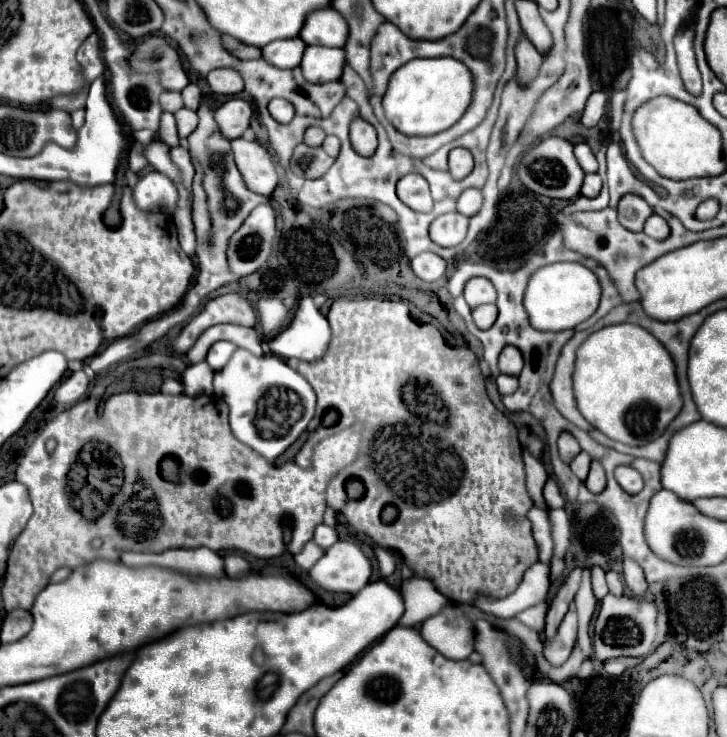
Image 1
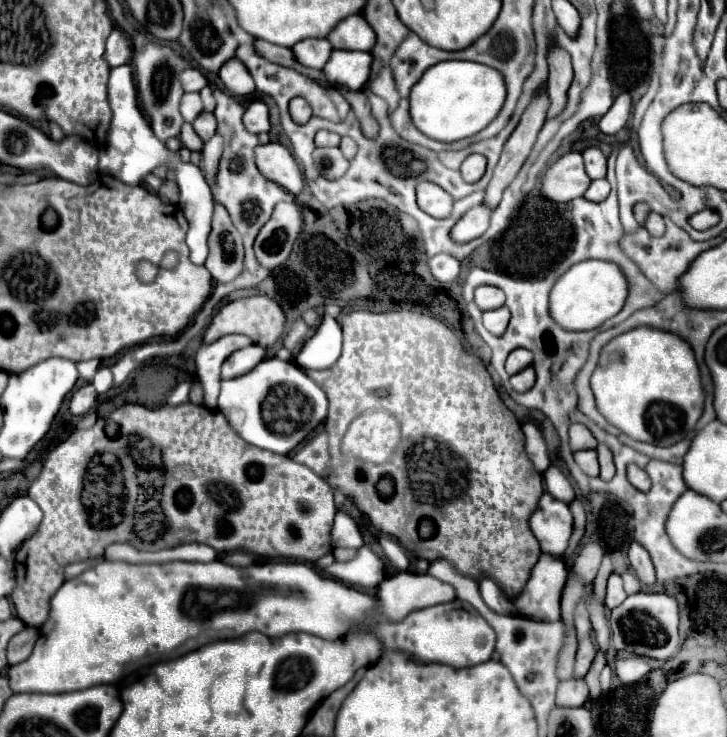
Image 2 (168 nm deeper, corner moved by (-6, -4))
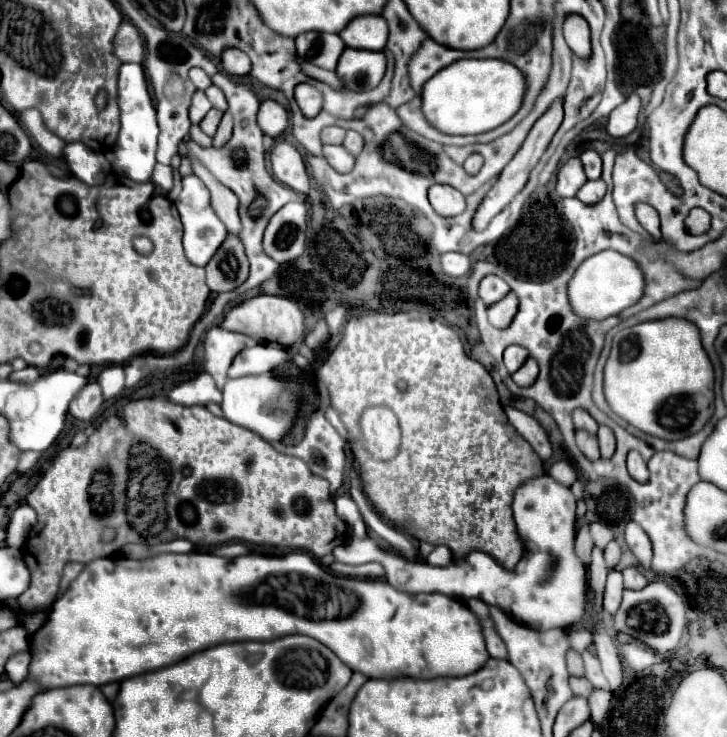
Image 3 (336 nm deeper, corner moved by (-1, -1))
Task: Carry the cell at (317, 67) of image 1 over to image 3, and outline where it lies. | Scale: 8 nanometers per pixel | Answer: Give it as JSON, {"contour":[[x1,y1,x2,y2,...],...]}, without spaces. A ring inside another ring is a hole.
{"contour":[[345,49,341,61,337,65,337,75,343,79,343,85,349,91,361,91,361,75,363,75,363,91,375,89,387,69,387,59,381,51,359,51]]}

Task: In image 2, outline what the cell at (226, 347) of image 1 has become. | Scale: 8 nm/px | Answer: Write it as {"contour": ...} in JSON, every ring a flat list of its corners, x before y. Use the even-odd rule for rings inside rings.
{"contour":[[256,344,246,346,242,350,236,350,234,354,230,354,224,364,222,364,222,378,234,378,234,376,242,376,246,374,250,368,254,368,254,364,258,364,258,360,266,358,266,348,258,348]]}

